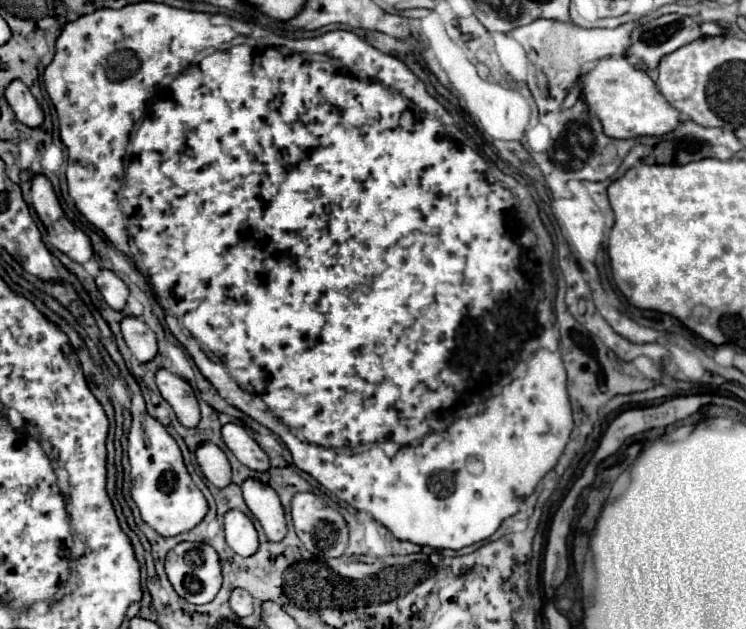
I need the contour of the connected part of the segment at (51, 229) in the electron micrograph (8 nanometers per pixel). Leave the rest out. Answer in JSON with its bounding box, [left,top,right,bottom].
[32,176,94,264]

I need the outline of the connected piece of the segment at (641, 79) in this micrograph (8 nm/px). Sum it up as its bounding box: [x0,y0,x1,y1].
[582,56,680,138]

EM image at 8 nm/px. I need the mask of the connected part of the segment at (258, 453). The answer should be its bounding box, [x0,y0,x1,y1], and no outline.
[222,424,270,472]

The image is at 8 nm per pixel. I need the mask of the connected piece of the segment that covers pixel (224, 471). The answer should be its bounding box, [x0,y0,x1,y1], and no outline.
[196,442,230,488]

